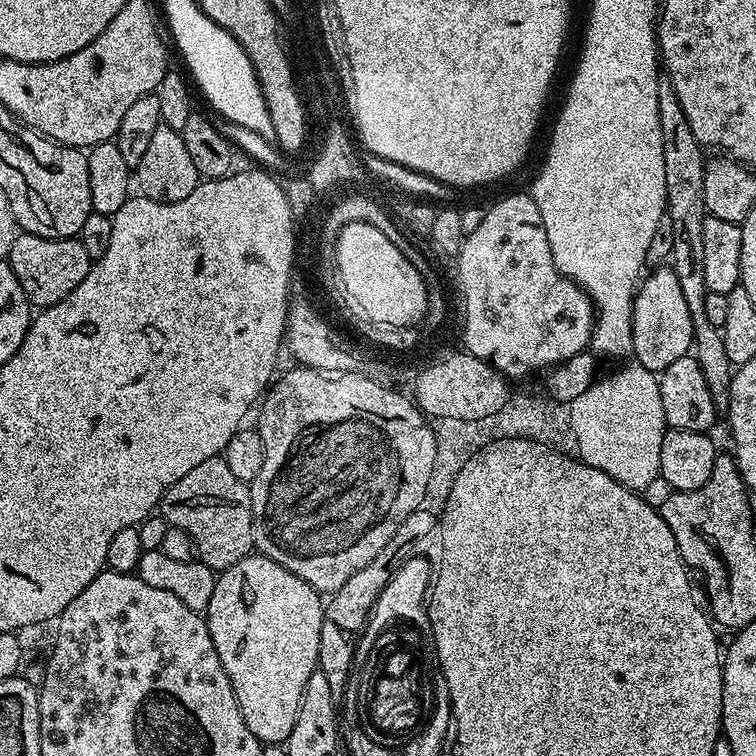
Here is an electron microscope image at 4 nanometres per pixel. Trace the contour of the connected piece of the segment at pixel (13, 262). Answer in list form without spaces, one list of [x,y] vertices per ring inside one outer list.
[[[29,232],[17,235],[14,246],[10,246],[6,262],[14,270],[29,305],[36,310],[62,302],[62,298],[66,298],[66,294],[70,294],[70,290],[74,290],[74,286],[86,278],[94,263],[79,238],[42,238]]]

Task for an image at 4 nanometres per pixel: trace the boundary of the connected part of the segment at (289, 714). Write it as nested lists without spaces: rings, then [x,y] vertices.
[[[253,554],[242,558],[242,562],[234,562],[234,566],[224,569],[216,577],[214,594],[206,613],[210,638],[214,638],[214,650],[218,650],[218,658],[230,678],[242,718],[246,726],[250,726],[250,734],[254,734],[263,745],[284,744],[290,730],[294,730],[306,682],[310,682],[310,674],[318,668],[316,659],[323,617],[321,593],[268,556]]]

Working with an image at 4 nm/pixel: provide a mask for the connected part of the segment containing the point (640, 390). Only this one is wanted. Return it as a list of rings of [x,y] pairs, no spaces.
[[[637,362],[629,363],[625,368],[610,373],[605,380],[597,379],[584,394],[574,398],[568,404],[568,417],[576,439],[576,448],[589,468],[597,468],[610,474],[610,478],[614,478],[627,488],[644,490],[640,488],[648,488],[652,483],[657,483],[660,475],[662,438],[666,425],[657,373],[644,369]]]

